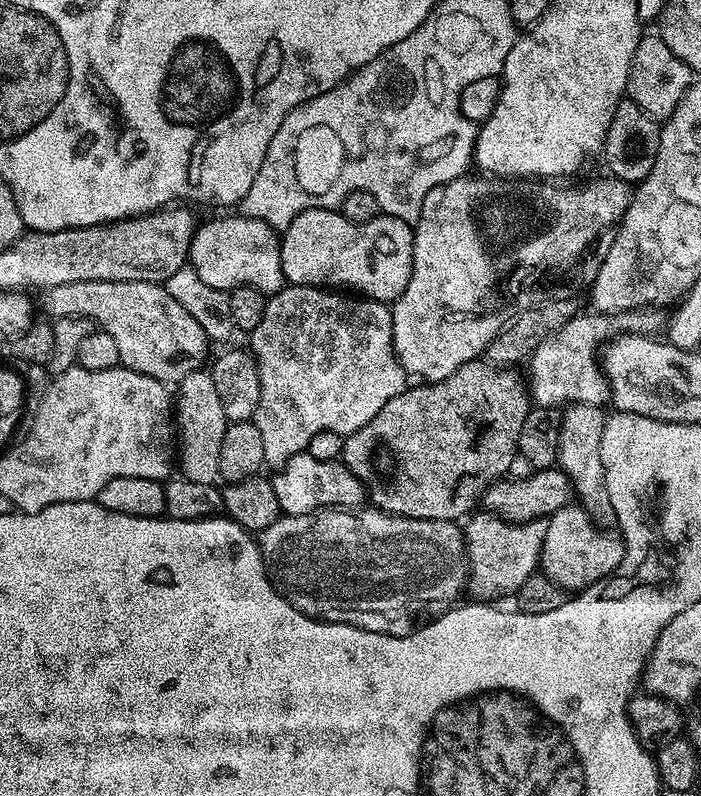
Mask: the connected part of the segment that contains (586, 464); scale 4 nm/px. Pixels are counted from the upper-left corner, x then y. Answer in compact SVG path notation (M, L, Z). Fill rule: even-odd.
M569 404L560 416L560 433L558 434L558 454L556 464L560 471L572 483L575 499L581 508L601 526L613 523L610 494L606 494L604 485L604 467L602 466L602 430L605 413L595 404Z

